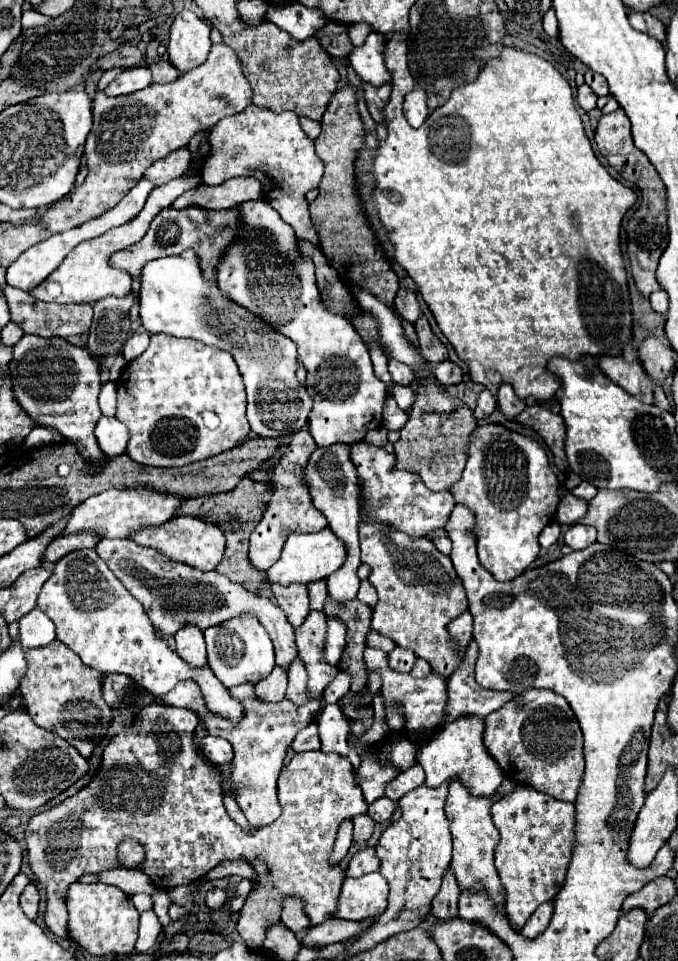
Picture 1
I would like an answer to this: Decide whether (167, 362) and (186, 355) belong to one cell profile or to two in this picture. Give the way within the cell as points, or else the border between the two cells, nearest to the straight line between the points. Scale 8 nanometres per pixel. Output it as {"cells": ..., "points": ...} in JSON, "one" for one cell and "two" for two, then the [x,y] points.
{"cells":"one","points":[[176,361]]}

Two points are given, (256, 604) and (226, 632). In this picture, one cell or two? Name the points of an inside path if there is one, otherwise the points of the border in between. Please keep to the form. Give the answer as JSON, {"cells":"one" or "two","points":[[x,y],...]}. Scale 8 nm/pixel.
{"cells":"two","points":[[204,630],[224,623],[233,617],[238,617],[240,614],[248,613],[258,617],[263,627],[269,632],[273,642],[276,666]]}

